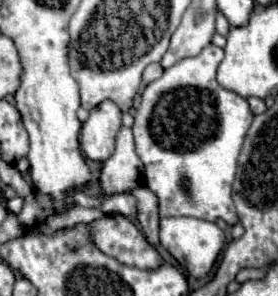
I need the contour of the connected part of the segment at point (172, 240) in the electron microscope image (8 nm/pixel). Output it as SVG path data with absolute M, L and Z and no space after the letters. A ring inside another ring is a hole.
M161 217L159 235L161 235L161 245L193 277L205 277L213 269L213 265L225 245L225 233L215 223L203 221L203 219L193 219L193 217Z

